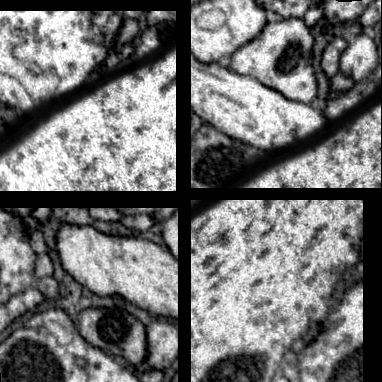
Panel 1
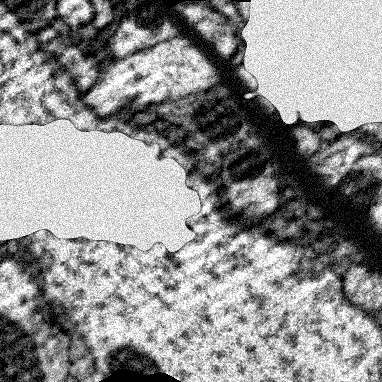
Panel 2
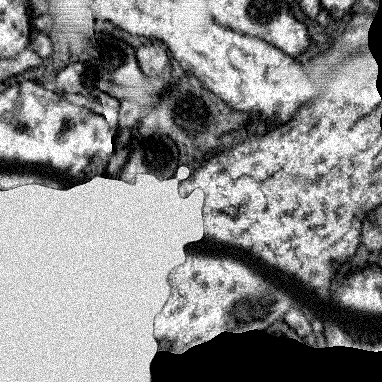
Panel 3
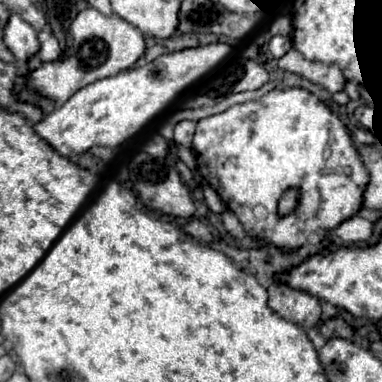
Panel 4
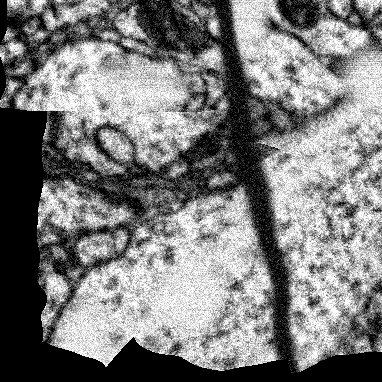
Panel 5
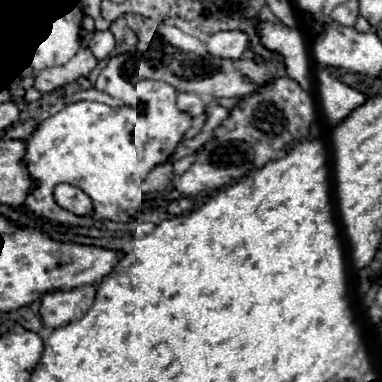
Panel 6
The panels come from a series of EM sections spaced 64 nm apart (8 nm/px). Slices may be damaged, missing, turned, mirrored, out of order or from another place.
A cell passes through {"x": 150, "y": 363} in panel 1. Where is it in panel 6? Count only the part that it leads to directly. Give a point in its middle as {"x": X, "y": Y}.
{"x": 230, "y": 45}

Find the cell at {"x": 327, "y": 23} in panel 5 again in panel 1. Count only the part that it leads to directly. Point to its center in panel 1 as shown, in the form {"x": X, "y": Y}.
{"x": 282, "y": 57}

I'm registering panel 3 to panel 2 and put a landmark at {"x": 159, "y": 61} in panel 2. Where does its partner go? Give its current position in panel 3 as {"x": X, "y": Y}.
{"x": 244, "y": 58}

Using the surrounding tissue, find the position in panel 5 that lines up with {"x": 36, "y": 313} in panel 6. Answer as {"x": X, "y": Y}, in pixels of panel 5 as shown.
{"x": 69, "y": 252}

